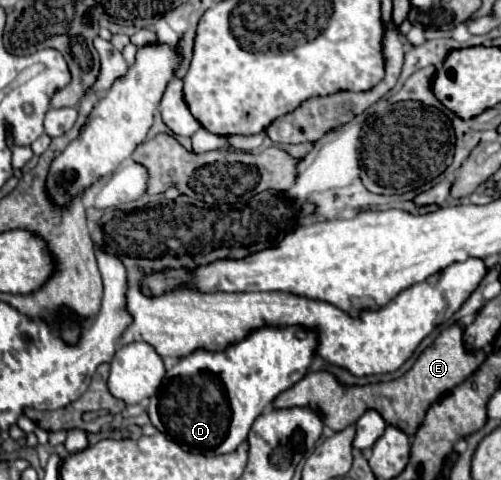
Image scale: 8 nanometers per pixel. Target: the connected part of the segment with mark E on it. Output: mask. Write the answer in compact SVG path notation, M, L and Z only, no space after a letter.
M460 323L446 327L438 335L438 339L434 341L434 347L428 347L418 357L414 367L406 375L402 375L394 381L358 387L358 385L342 385L328 371L314 371L314 373L308 373L304 379L300 379L296 385L292 385L292 389L286 389L284 393L280 393L274 401L274 405L282 407L282 409L284 407L308 407L310 405L312 409L320 411L324 425L332 427L334 431L342 431L348 425L354 425L358 421L358 417L364 415L364 411L376 409L384 417L386 423L402 429L406 435L414 435L416 429L420 427L420 423L424 421L428 407L438 397L442 397L446 391L454 389L466 377L470 377L484 361L480 353L466 351L464 341L462 341L462 333L464 333L464 327Z

